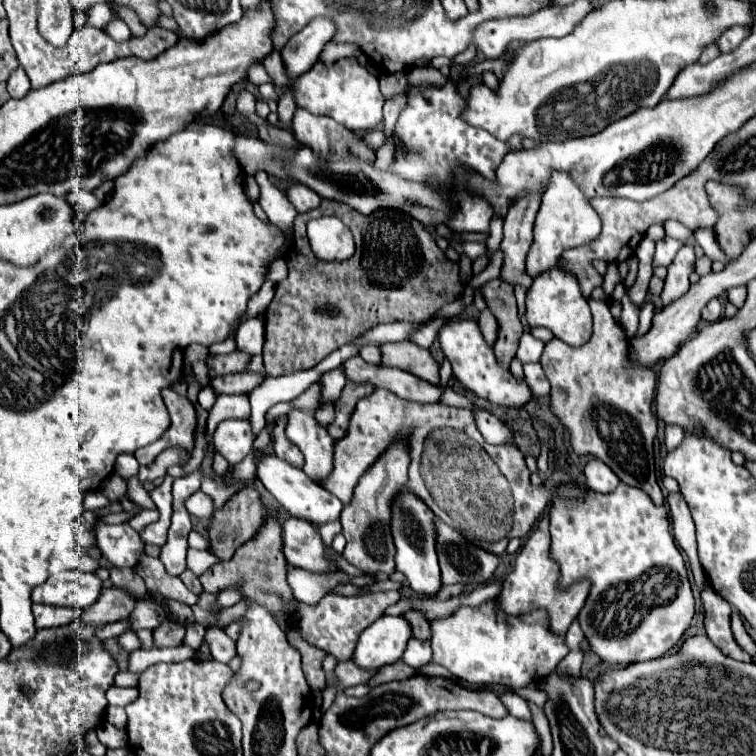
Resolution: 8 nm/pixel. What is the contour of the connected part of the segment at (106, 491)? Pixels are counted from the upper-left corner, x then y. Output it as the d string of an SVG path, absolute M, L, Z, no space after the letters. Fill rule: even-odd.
M113 474L113 476L111 475L111 477L103 481L99 490L114 503L125 496L128 484L127 481L120 478L117 474Z

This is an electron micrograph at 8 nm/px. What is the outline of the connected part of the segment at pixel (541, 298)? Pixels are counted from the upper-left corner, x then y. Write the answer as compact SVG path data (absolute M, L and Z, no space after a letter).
M559 267L541 273L533 279L533 285L527 291L527 323L531 327L547 327L553 335L569 345L581 345L591 335L591 311L587 301L581 295L579 283L573 275L563 273Z

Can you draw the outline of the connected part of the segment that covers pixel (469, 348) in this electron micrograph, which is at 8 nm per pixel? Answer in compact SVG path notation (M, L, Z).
M463 319L463 321L445 323L443 329L439 329L437 337L439 337L441 351L449 359L453 373L457 375L457 379L463 383L465 389L473 391L477 397L483 397L493 405L507 407L507 409L519 409L531 401L533 393L531 393L529 385L525 383L525 379L515 379L509 369L505 369L505 367L501 367L501 363L497 363L493 347L489 347L485 343L485 339L479 331L479 325L475 321Z

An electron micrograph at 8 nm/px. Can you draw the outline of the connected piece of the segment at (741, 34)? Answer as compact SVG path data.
M731 27L729 31L725 31L721 35L721 39L717 41L717 47L721 49L721 53L725 51L733 51L739 47L739 43L743 39L747 39L751 35L751 27Z

